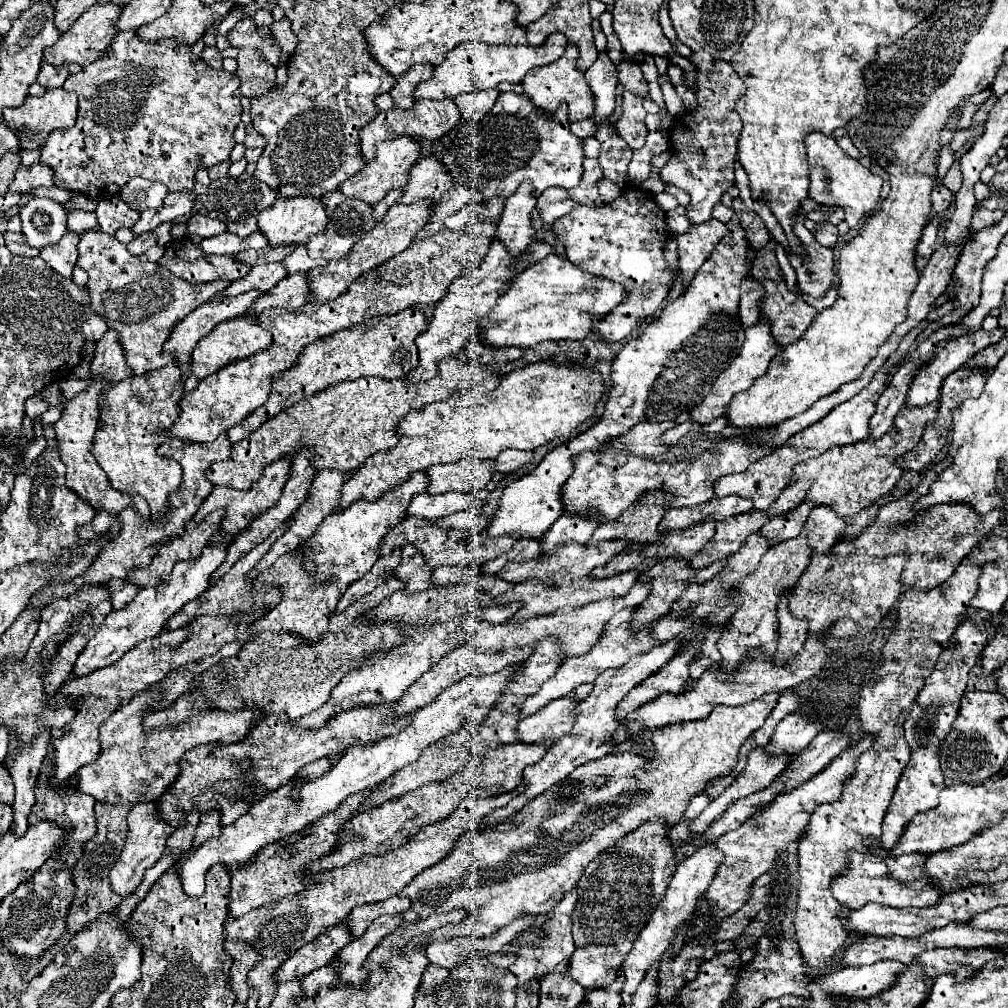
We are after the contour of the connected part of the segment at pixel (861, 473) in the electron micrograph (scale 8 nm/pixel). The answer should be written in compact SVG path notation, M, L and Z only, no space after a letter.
M939 400L931 402L929 406L903 406L893 420L893 428L879 440L865 440L849 446L833 446L821 456L797 464L793 482L803 478L813 480L806 499L784 516L772 518L763 526L761 534L771 538L773 542L785 542L789 538L797 538L811 510L821 504L831 506L841 516L851 516L861 512L863 508L873 506L881 496L889 494L899 482L903 470L897 466L897 458L917 446L925 430L925 424L937 416L937 408Z

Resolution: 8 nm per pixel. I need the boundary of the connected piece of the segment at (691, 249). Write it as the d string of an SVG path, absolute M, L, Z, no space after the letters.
M711 218L709 222L691 226L685 234L677 236L679 266L685 286L693 278L693 274L701 268L701 264L709 258L709 254L725 234L727 234L727 226Z

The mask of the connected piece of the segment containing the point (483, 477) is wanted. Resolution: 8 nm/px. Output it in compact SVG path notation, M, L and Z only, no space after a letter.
M457 460L453 464L439 464L431 466L425 472L429 472L429 488L427 494L445 494L445 492L473 492L483 490L493 476L493 460Z

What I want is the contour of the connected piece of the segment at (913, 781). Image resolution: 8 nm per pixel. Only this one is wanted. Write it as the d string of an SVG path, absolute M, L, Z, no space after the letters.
M967 618L957 632L953 634L953 642L949 648L943 650L939 656L935 670L931 676L925 680L923 690L917 694L913 710L909 718L905 720L905 740L911 746L911 762L907 764L897 790L893 794L893 800L887 808L885 820L883 820L883 834L881 834L881 848L883 850L893 850L899 836L903 834L903 828L909 824L909 820L919 814L933 810L939 802L939 792L945 788L943 774L939 768L939 750L941 750L941 740L949 732L949 726L957 718L959 706L961 706L961 696L965 694L967 688L967 676L969 670L977 664L977 658L981 658L981 652L985 644L989 642L989 630L979 626L975 620Z

